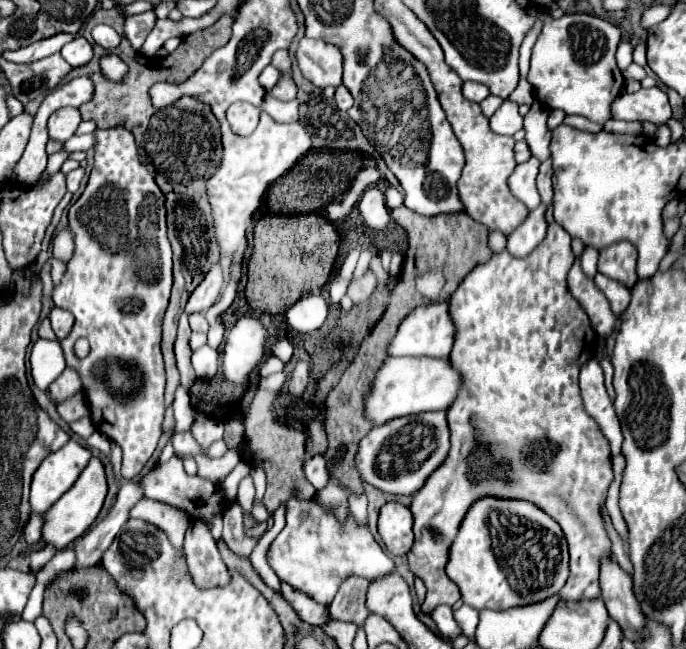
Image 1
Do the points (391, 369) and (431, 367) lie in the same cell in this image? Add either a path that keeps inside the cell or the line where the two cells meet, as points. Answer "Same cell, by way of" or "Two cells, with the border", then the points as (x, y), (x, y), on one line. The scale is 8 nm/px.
Same cell, by way of (411, 369)

